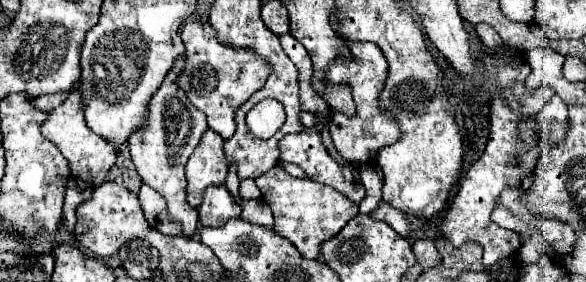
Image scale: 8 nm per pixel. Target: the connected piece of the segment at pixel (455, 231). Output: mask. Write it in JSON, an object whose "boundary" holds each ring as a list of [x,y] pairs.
{"boundary":[[[558,96],[550,102],[550,110],[554,110],[554,116],[548,114],[546,110],[540,112],[538,122],[542,126],[540,132],[540,142],[522,156],[520,166],[514,166],[514,158],[518,158],[518,146],[520,146],[520,138],[516,134],[516,126],[518,126],[518,116],[512,114],[512,110],[506,108],[502,98],[496,98],[492,108],[490,108],[490,134],[488,134],[488,142],[486,142],[486,150],[484,154],[468,168],[466,176],[460,180],[458,184],[458,192],[452,200],[452,204],[448,206],[444,218],[440,220],[438,228],[440,232],[454,244],[460,246],[464,242],[478,242],[484,248],[484,258],[482,264],[484,266],[492,266],[502,258],[512,256],[522,244],[520,244],[520,236],[516,232],[504,230],[500,226],[496,226],[490,220],[492,208],[496,208],[496,198],[498,194],[506,188],[506,186],[524,186],[528,182],[528,178],[532,176],[536,162],[540,158],[540,154],[556,144],[560,138],[564,138],[564,130],[568,130],[568,114],[566,114],[566,106],[558,106]]]}

